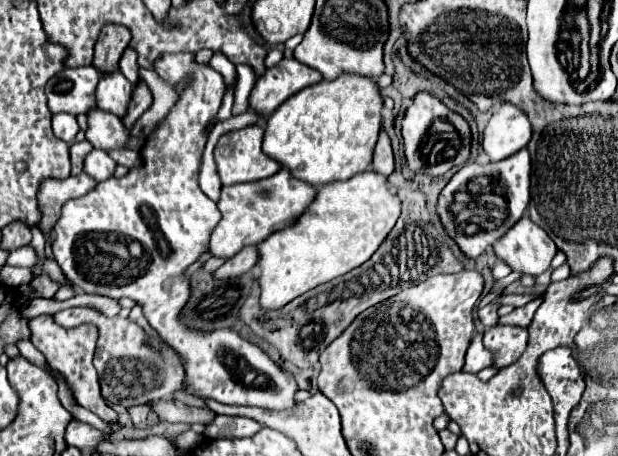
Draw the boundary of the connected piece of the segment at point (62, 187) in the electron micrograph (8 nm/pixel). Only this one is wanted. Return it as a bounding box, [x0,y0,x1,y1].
[37,173,97,260]

